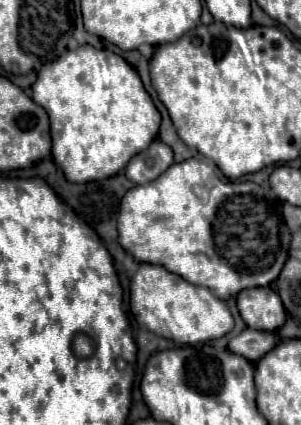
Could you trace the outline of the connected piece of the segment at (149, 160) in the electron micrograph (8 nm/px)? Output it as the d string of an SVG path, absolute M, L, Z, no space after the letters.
M155 139L145 151L137 153L125 167L127 179L131 179L137 185L145 185L147 181L153 181L173 163L173 151L169 145Z

